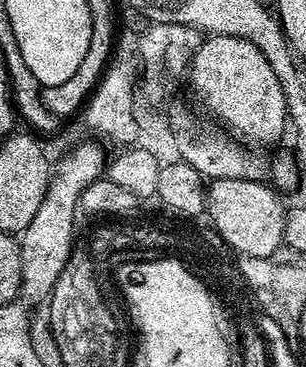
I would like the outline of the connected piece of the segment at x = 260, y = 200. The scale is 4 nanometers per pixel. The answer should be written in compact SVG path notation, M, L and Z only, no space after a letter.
M218 179L212 181L206 189L206 217L209 217L211 228L217 230L221 239L237 254L246 257L271 257L276 248L284 245L284 218L286 204L279 192L263 181L247 181L246 179Z

